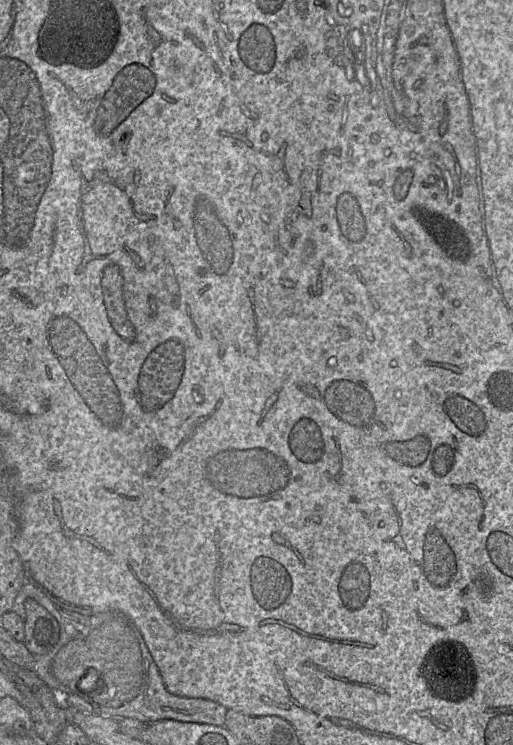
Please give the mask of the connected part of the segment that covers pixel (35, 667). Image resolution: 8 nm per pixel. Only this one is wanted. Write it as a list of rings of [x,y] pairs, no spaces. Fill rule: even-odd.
[[[26,581],[15,597],[11,609],[23,620],[26,619],[24,603],[27,599],[34,599],[43,606],[60,626],[57,644],[48,653],[34,656],[32,663],[32,671],[55,694],[60,697],[82,694],[76,690],[77,684],[85,686],[86,691],[97,686],[98,689],[90,692],[93,700],[101,706],[95,708],[92,714],[116,719],[136,718],[145,724],[172,719],[224,726],[228,710],[225,706],[205,698],[177,696],[166,689],[141,632],[126,615],[119,612],[102,612],[86,616],[66,610],[58,606],[36,585]]]

